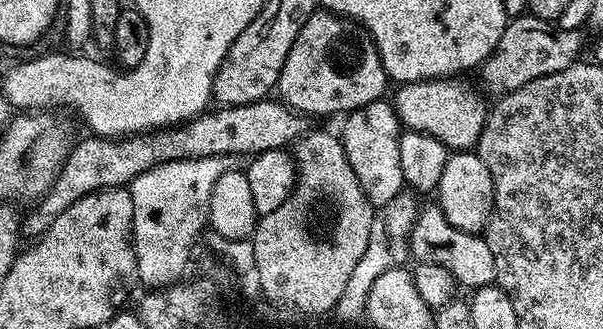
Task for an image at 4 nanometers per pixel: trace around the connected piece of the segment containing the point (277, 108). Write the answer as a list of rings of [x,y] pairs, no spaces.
[[[261,100],[247,102],[245,106],[216,109],[220,110],[209,109],[175,128],[126,136],[121,140],[88,136],[85,142],[77,141],[47,194],[33,205],[36,207],[24,219],[19,219],[19,233],[23,237],[25,234],[28,240],[39,238],[48,231],[53,220],[66,212],[66,208],[70,208],[70,204],[77,202],[83,194],[92,194],[95,190],[107,188],[127,187],[136,177],[160,162],[214,155],[255,156],[267,150],[291,147],[302,134],[301,115],[295,110],[289,110],[279,100]]]

